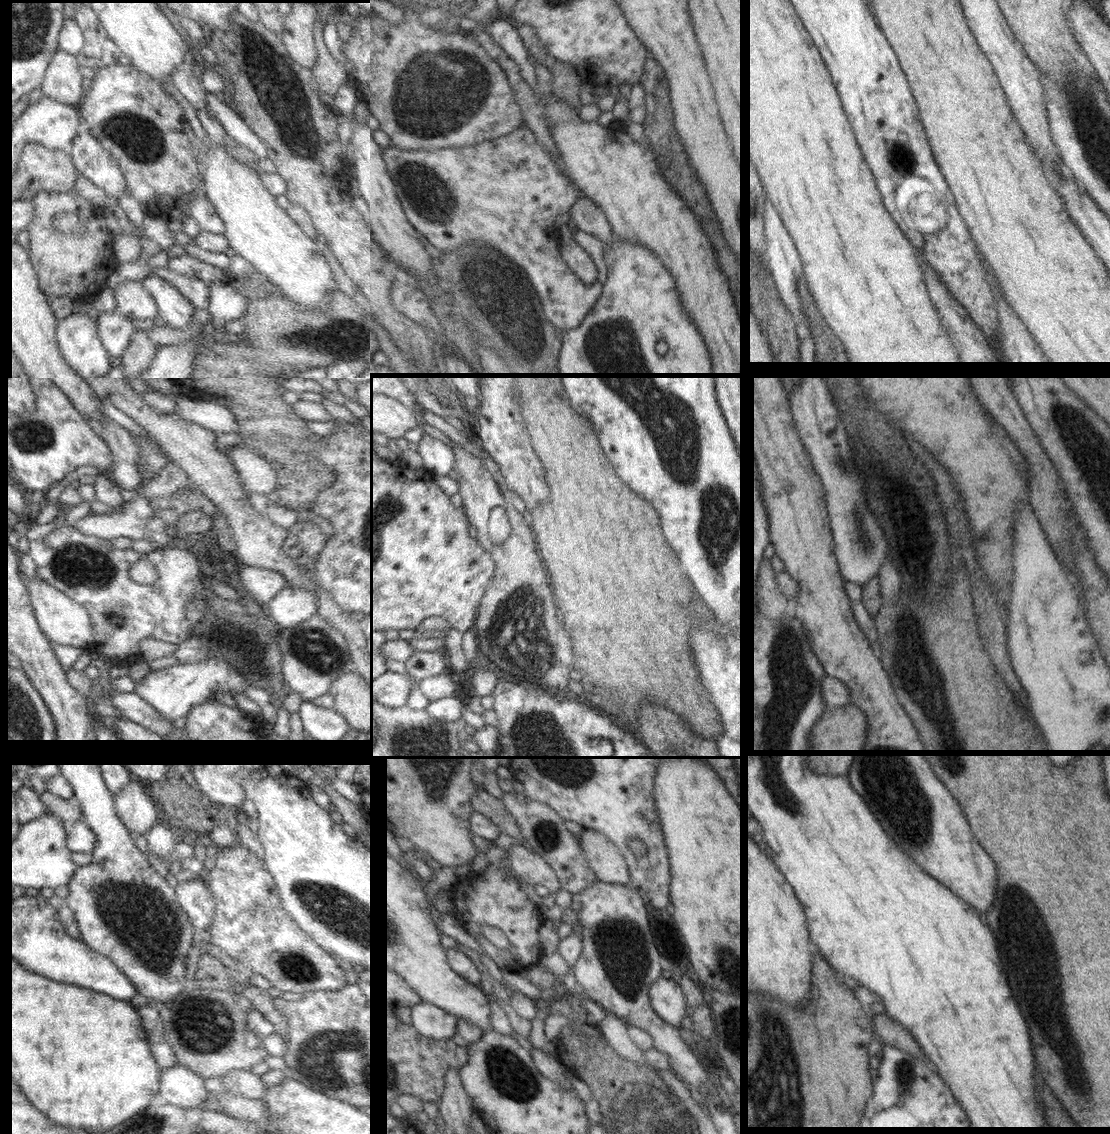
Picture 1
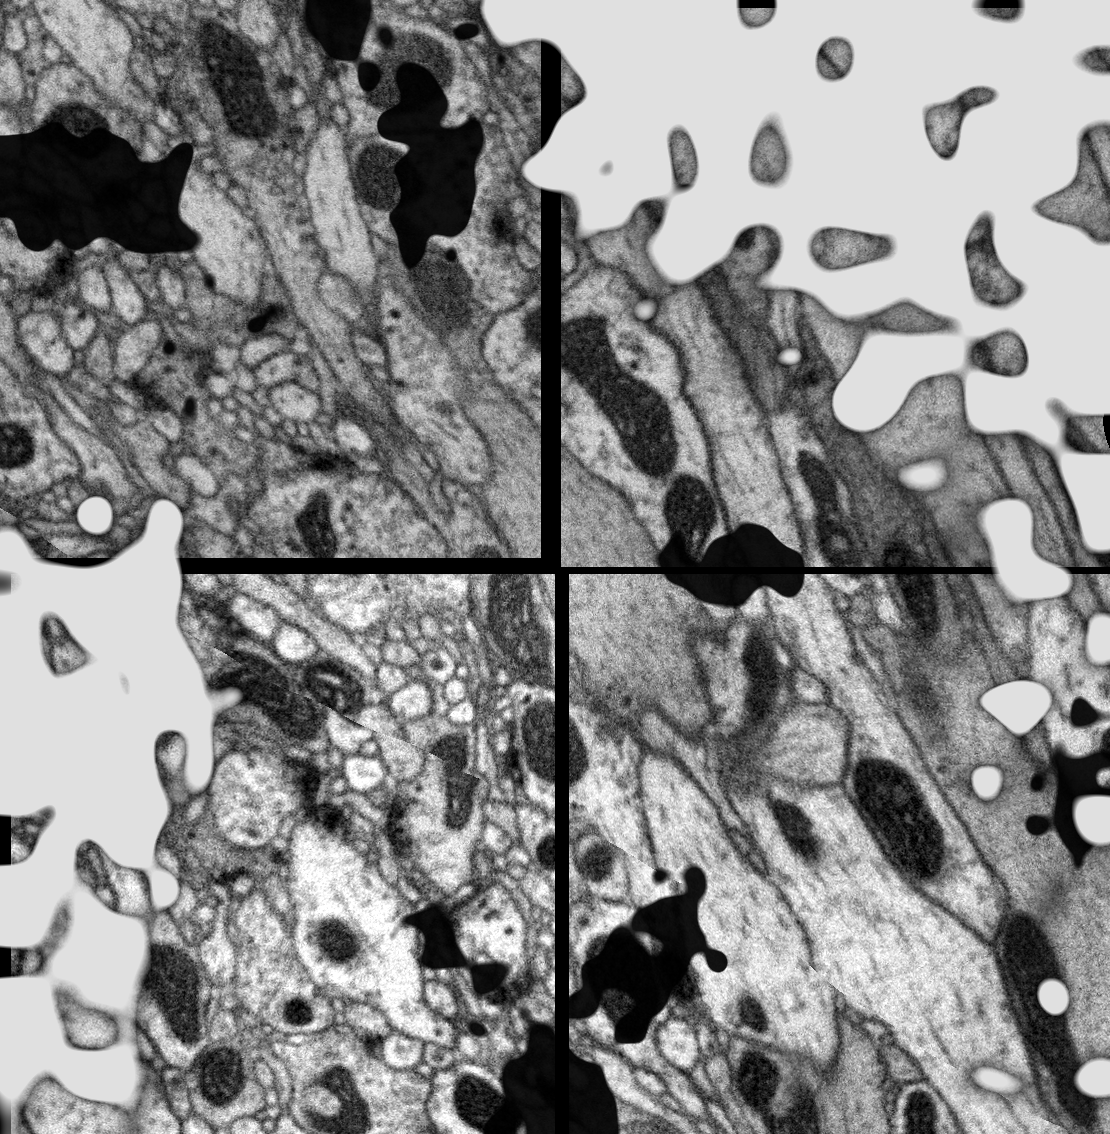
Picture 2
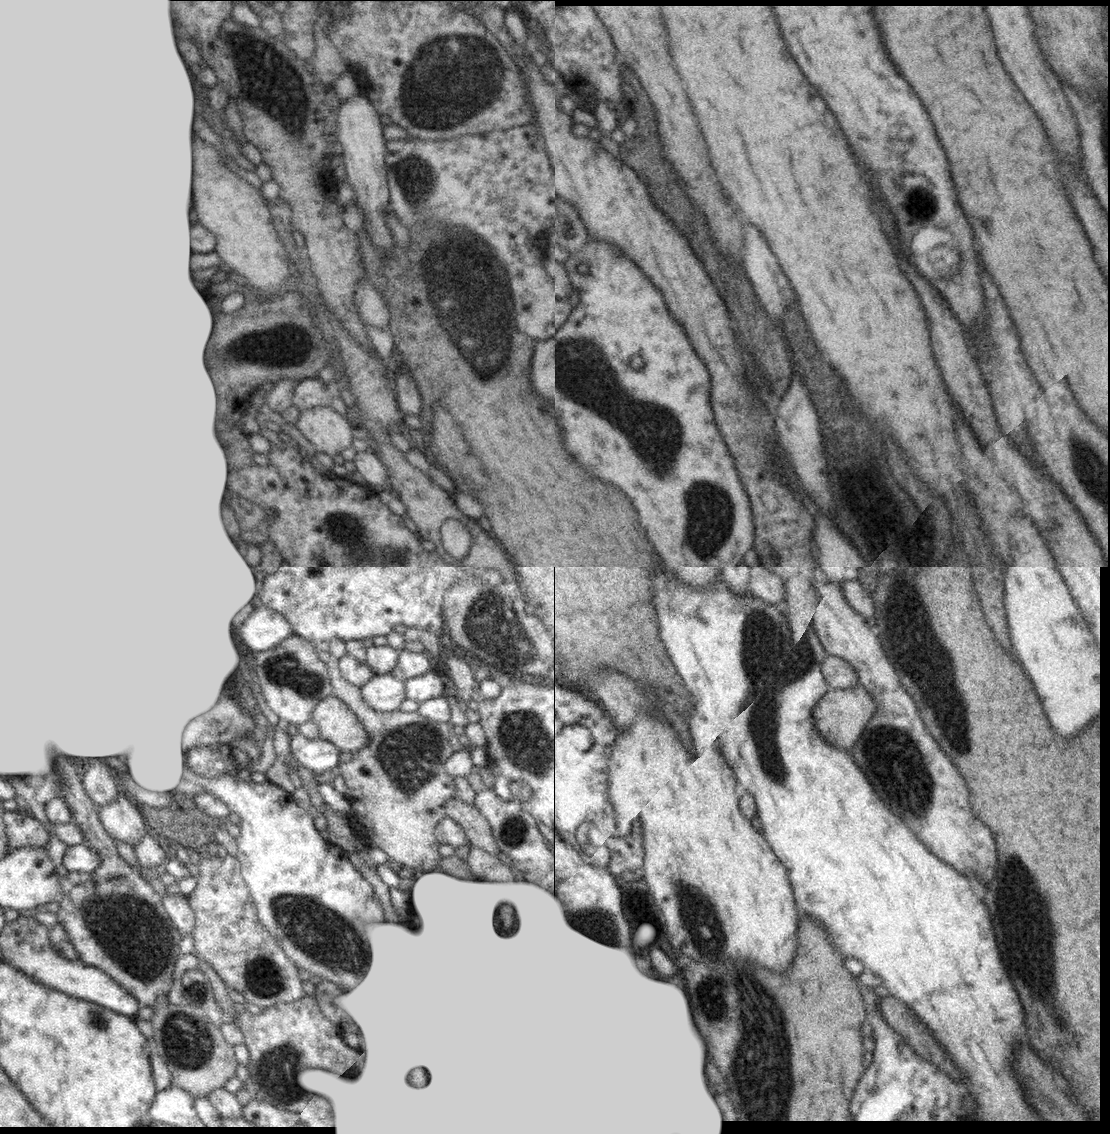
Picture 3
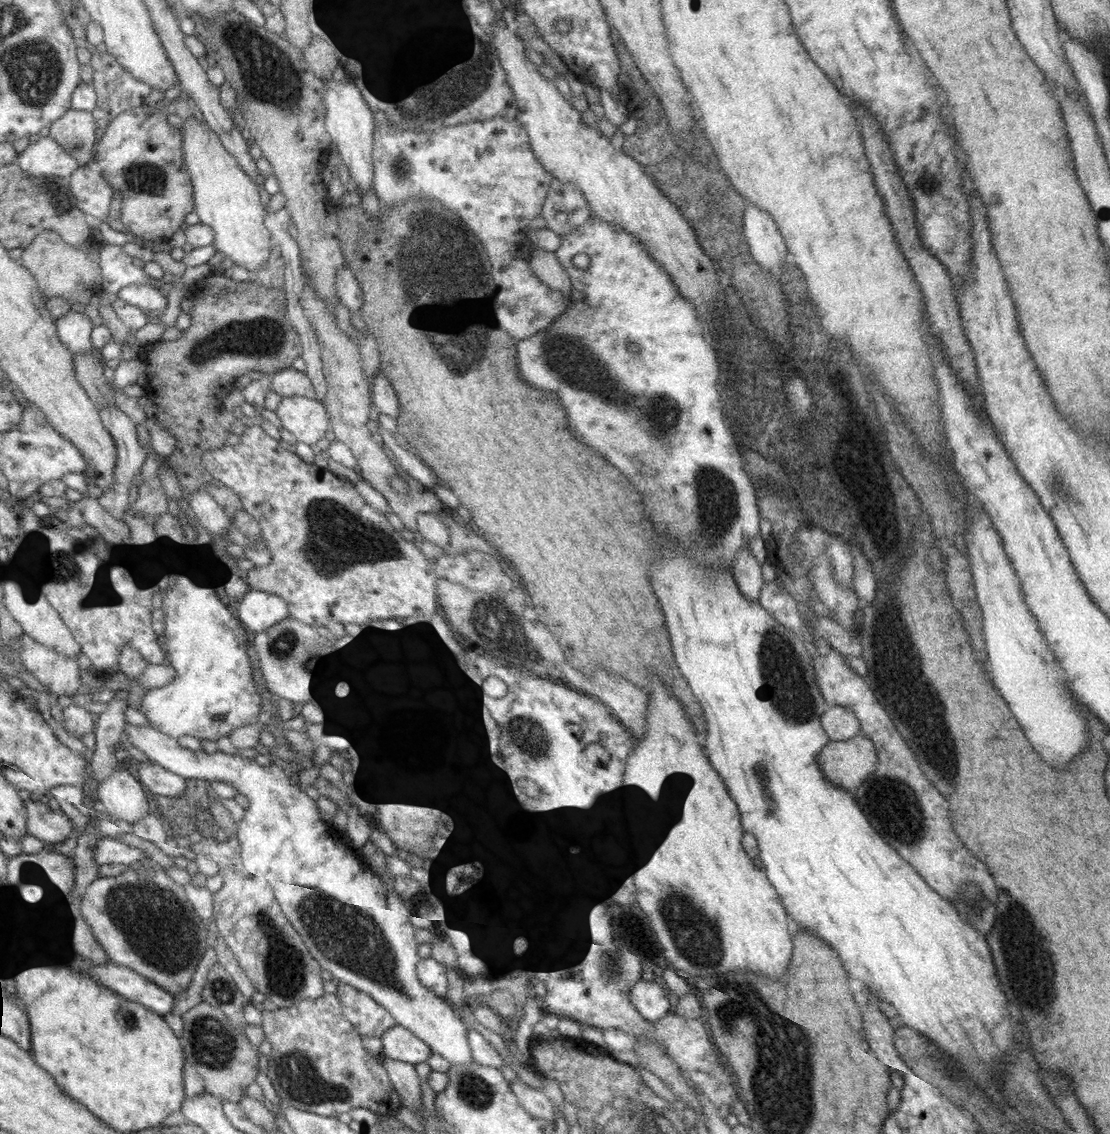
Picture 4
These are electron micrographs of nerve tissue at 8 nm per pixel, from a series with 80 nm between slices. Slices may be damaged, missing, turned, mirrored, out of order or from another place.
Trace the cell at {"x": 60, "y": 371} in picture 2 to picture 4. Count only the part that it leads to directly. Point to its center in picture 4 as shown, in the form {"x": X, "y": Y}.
{"x": 74, "y": 330}

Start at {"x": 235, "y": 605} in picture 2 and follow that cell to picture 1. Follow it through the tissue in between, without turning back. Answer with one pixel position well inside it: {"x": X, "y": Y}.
{"x": 265, "y": 584}

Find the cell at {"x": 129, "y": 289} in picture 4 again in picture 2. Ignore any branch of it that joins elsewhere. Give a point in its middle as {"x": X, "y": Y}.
{"x": 128, "y": 302}

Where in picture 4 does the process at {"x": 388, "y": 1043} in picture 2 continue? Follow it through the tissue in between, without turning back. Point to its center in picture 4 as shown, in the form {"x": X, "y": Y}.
{"x": 398, "y": 1044}

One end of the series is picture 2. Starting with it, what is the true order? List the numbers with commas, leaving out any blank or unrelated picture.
2, 1, 3, 4

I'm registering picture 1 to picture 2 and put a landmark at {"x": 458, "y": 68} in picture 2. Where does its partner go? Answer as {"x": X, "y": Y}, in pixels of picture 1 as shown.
{"x": 486, "y": 81}

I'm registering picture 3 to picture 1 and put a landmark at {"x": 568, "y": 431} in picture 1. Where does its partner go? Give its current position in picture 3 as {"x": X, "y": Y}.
{"x": 530, "y": 435}

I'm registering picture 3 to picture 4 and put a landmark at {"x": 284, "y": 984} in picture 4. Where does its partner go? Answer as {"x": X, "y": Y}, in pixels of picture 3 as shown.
{"x": 261, "y": 984}

